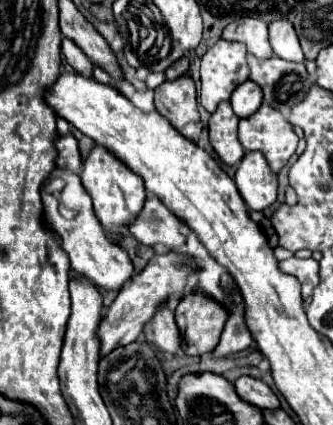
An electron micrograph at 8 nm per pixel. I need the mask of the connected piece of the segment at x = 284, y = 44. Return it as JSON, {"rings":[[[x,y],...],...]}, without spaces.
{"rings":[[[285,19],[273,21],[269,25],[269,39],[271,39],[271,47],[273,53],[285,61],[295,61],[295,63],[303,63],[303,51],[297,39],[297,33],[293,29],[293,25]]]}

